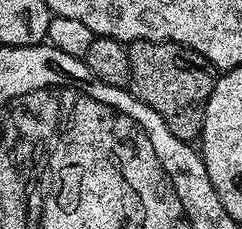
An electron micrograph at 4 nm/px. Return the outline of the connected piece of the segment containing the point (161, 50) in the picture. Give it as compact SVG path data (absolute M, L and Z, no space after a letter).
M132 40L127 53L131 67L131 95L161 114L177 138L198 141L205 122L207 99L209 94L213 94L217 79L217 69L192 48L174 44L172 40Z

